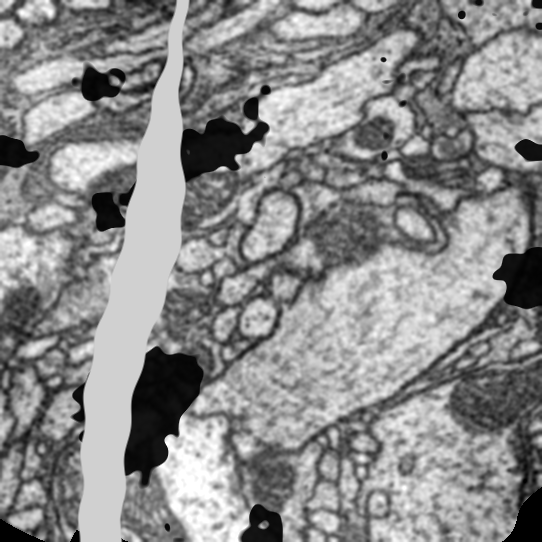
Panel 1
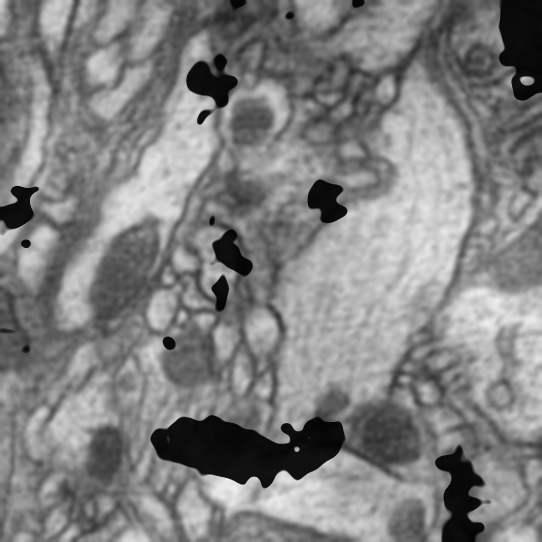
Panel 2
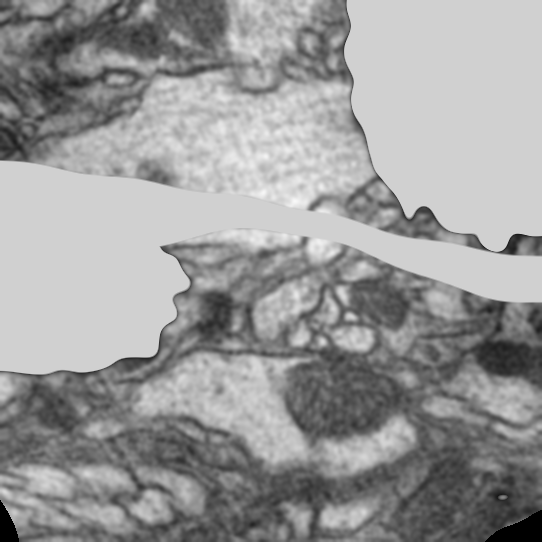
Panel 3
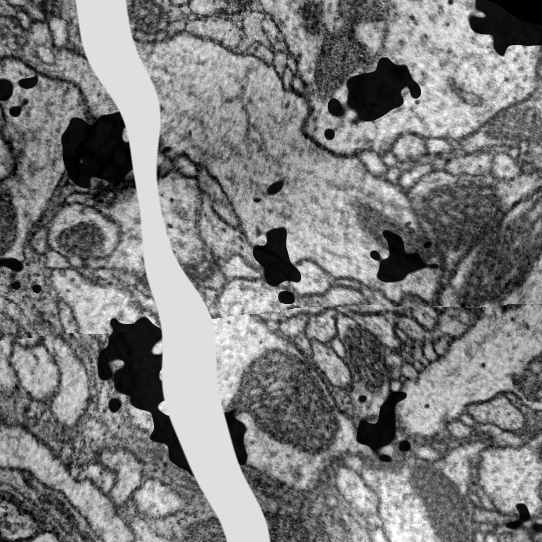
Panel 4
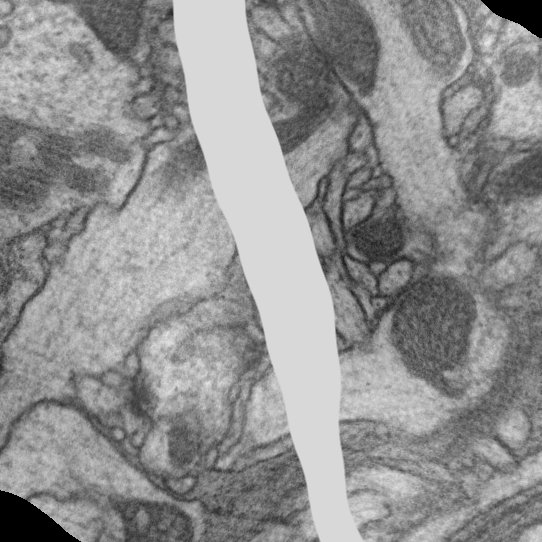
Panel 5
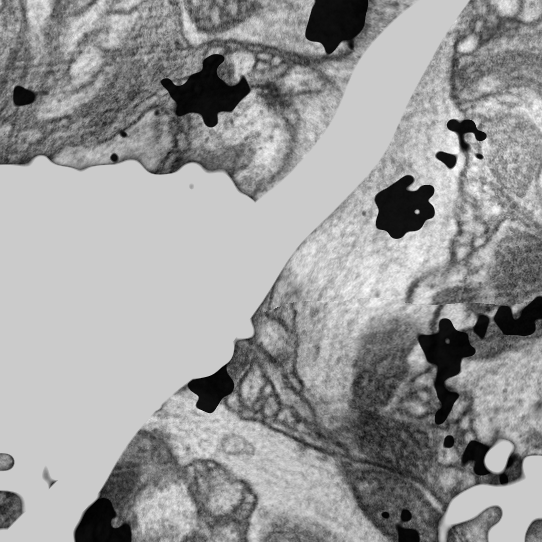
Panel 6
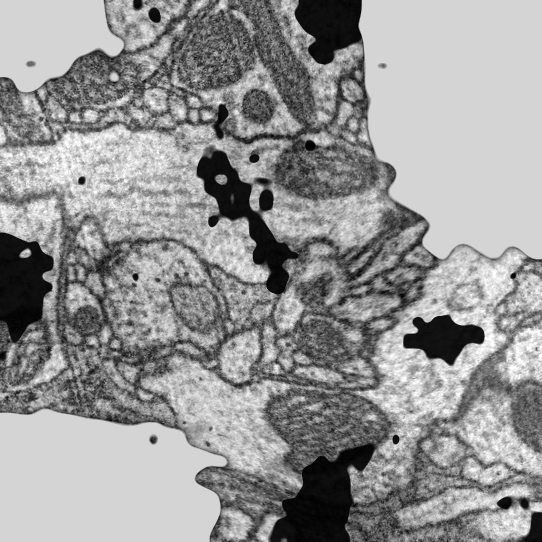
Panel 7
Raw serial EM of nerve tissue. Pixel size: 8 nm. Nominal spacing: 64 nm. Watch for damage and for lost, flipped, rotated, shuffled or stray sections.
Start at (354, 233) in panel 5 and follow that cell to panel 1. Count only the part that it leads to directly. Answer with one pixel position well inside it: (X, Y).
(180, 301)

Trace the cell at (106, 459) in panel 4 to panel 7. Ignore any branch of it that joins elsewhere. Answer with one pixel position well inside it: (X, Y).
(235, 520)

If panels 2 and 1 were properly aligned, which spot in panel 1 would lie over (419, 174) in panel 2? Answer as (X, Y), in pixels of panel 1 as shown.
(463, 260)

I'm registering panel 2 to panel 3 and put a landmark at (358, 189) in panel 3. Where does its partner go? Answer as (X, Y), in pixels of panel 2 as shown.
(273, 366)

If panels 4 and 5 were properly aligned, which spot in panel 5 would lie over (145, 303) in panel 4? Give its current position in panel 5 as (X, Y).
(265, 370)

